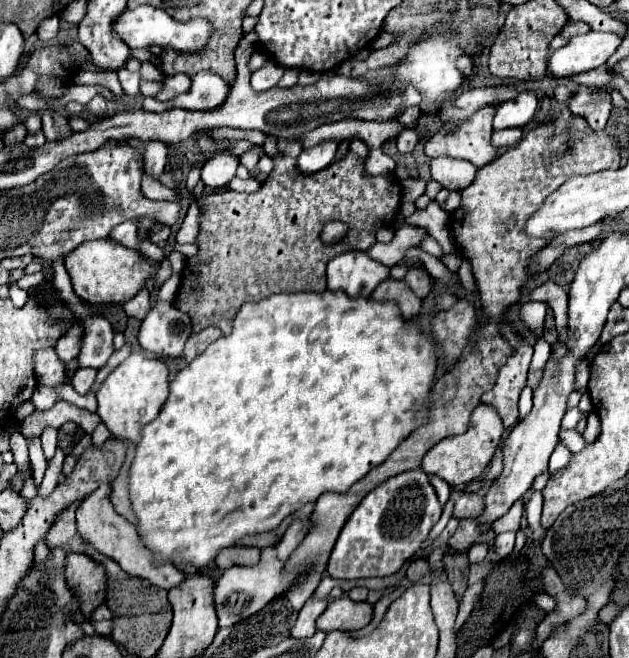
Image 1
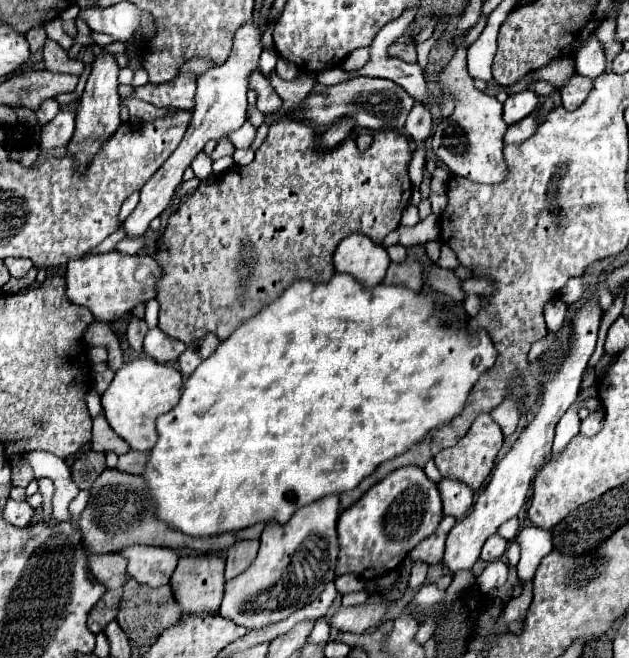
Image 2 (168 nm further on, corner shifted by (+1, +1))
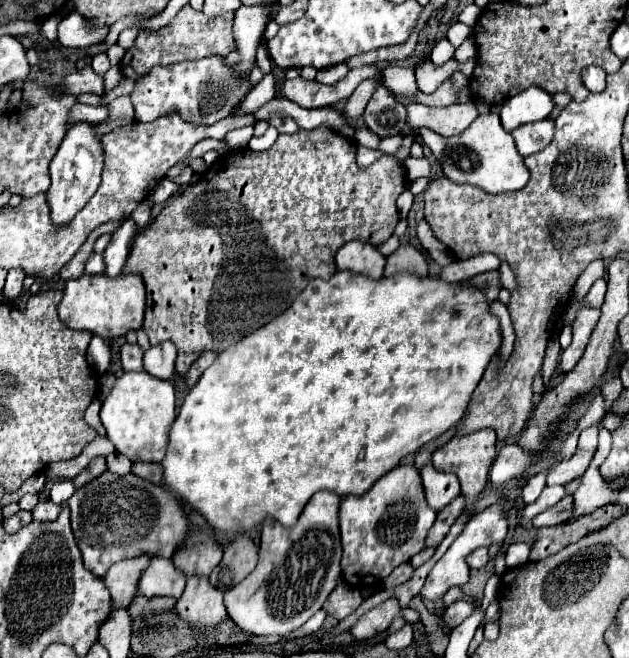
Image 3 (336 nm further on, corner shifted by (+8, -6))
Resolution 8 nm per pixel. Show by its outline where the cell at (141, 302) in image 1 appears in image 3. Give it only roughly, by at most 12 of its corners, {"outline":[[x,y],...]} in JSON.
{"outline":[[137,344],[121,348],[127,372],[143,370],[143,350]]}

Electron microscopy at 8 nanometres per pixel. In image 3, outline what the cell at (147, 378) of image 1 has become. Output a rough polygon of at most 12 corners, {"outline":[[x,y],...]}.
{"outline":[[125,372],[101,406],[107,438],[133,462],[161,462],[175,388]]}

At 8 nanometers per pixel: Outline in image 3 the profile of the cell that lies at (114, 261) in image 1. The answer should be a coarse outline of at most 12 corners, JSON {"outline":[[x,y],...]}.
{"outline":[[141,276],[67,280],[59,318],[103,340],[139,330]]}

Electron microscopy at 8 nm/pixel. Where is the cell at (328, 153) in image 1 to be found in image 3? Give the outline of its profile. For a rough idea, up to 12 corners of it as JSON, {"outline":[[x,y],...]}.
{"outline":[[377,78],[361,82],[345,104],[345,118],[359,118],[373,92]]}

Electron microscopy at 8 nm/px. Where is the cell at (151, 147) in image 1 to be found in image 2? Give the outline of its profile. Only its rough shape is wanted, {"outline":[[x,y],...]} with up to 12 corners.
{"outline":[[140,191],[124,201],[120,209],[120,221],[134,211],[140,201]]}

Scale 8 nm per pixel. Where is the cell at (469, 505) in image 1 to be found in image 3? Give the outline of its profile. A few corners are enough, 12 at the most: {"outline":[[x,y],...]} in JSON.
{"outline":[[431,462],[421,470],[427,502],[445,508],[459,496],[459,480],[435,470]]}

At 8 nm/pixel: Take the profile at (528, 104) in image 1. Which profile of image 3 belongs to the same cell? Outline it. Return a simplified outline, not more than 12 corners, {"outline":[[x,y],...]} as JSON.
{"outline":[[529,86],[501,106],[507,132],[545,120],[553,94]]}

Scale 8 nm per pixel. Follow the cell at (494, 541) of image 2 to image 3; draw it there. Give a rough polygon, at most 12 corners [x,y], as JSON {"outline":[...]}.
{"outline":[[487,548],[467,556],[469,568],[483,568],[489,562]]}

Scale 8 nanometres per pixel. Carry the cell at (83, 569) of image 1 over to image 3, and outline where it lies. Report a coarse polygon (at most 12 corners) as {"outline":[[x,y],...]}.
{"outline":[[151,556],[121,560],[103,580],[113,604],[131,604]]}

